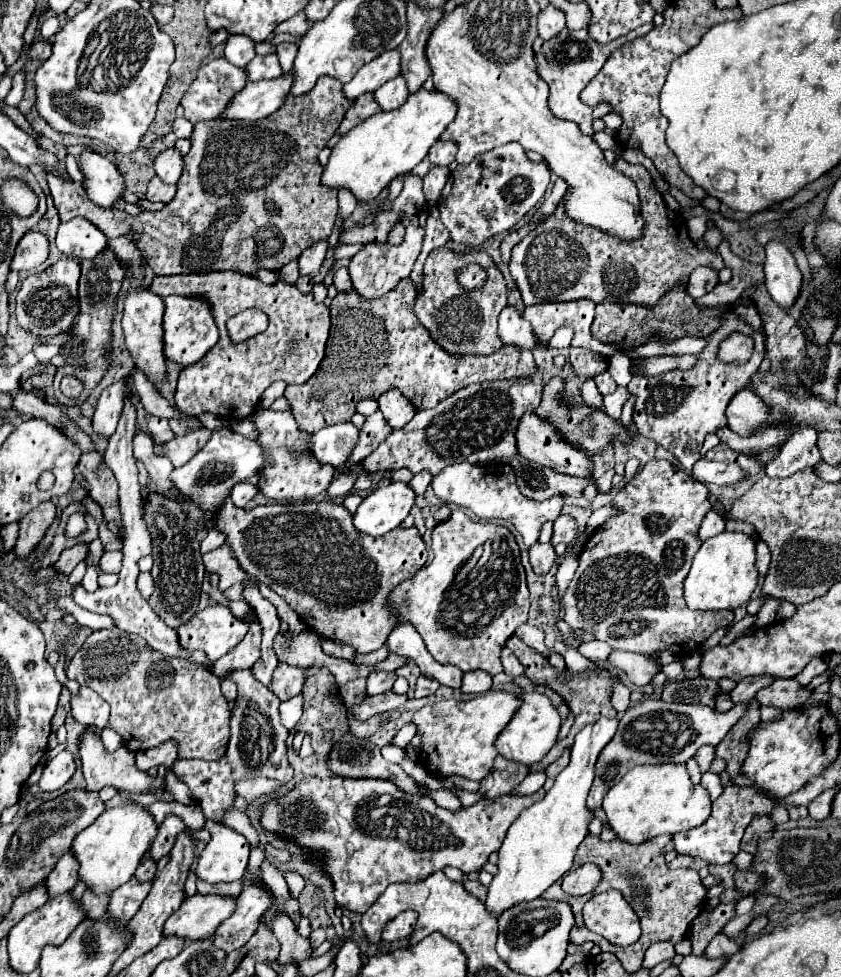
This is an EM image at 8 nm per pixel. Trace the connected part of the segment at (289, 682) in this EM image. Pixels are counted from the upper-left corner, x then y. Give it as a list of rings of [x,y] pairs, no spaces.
[[[279,664],[273,672],[273,678],[271,678],[271,684],[269,684],[269,690],[281,700],[289,700],[297,694],[301,694],[301,688],[303,688],[303,672],[305,668],[299,668],[299,666],[289,666],[289,664]]]

